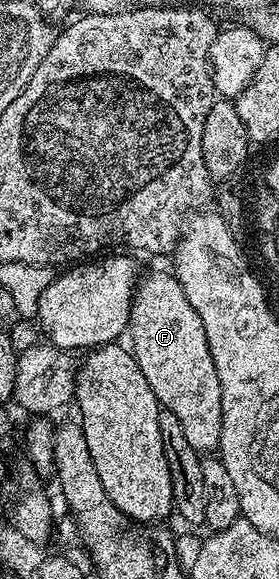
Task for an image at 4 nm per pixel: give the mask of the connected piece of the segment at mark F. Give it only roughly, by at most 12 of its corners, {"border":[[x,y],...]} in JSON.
{"border":[[173,273],[135,285],[128,339],[199,456],[220,444],[220,376]]}

